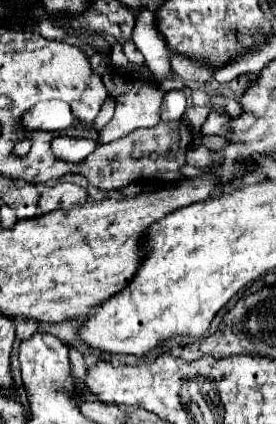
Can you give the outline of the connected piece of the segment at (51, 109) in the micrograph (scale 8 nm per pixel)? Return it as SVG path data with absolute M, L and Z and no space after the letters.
M40 101L22 117L26 131L64 131L68 127L74 127L74 121L76 117L62 101Z

